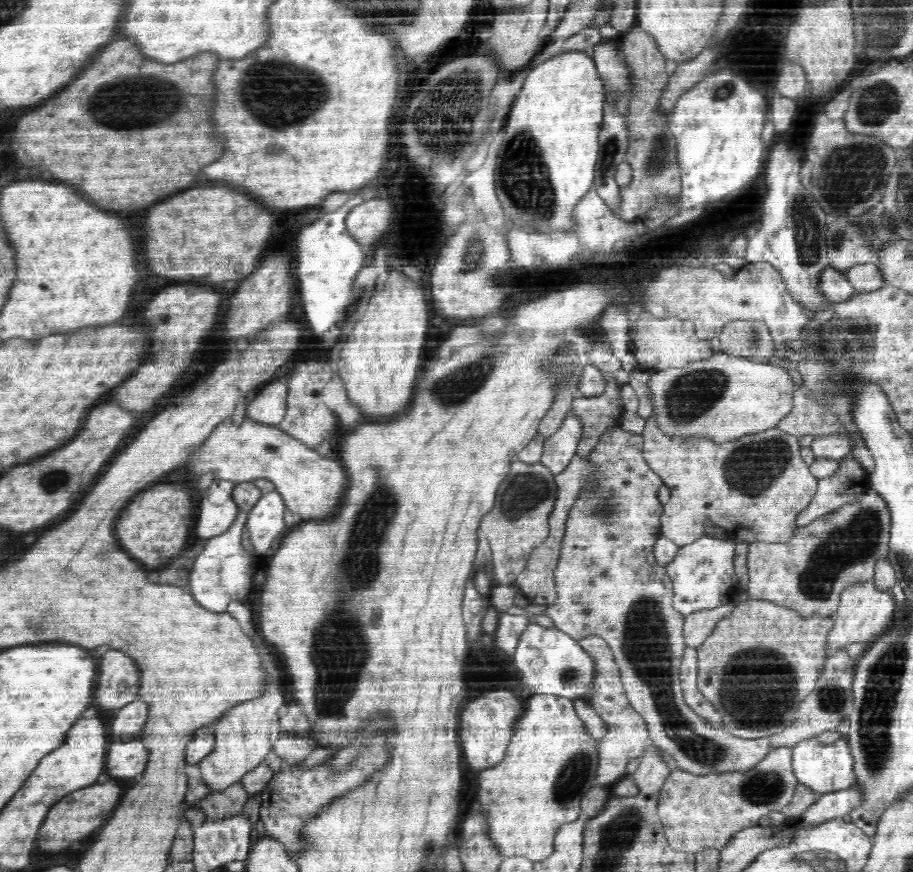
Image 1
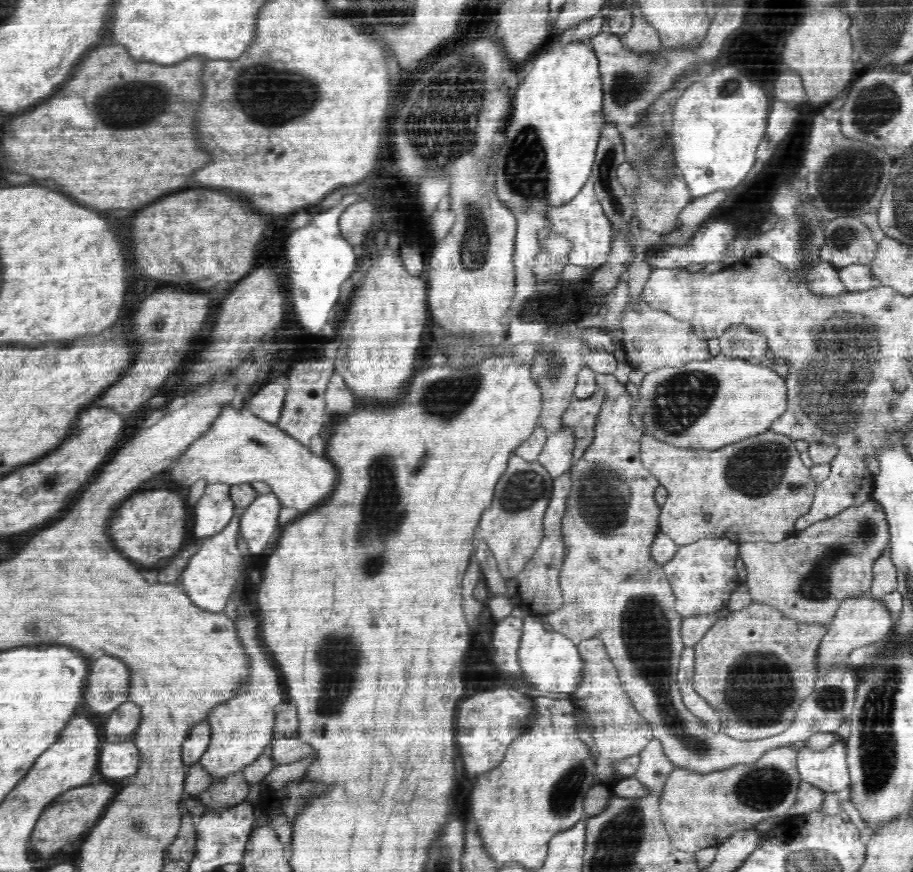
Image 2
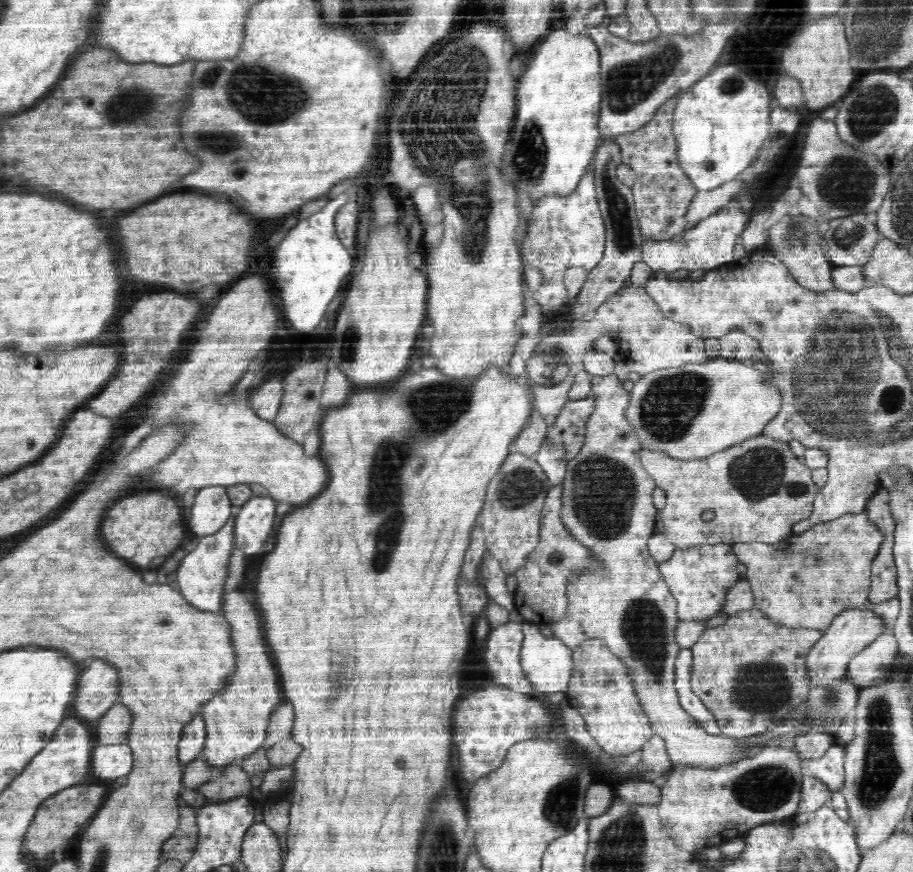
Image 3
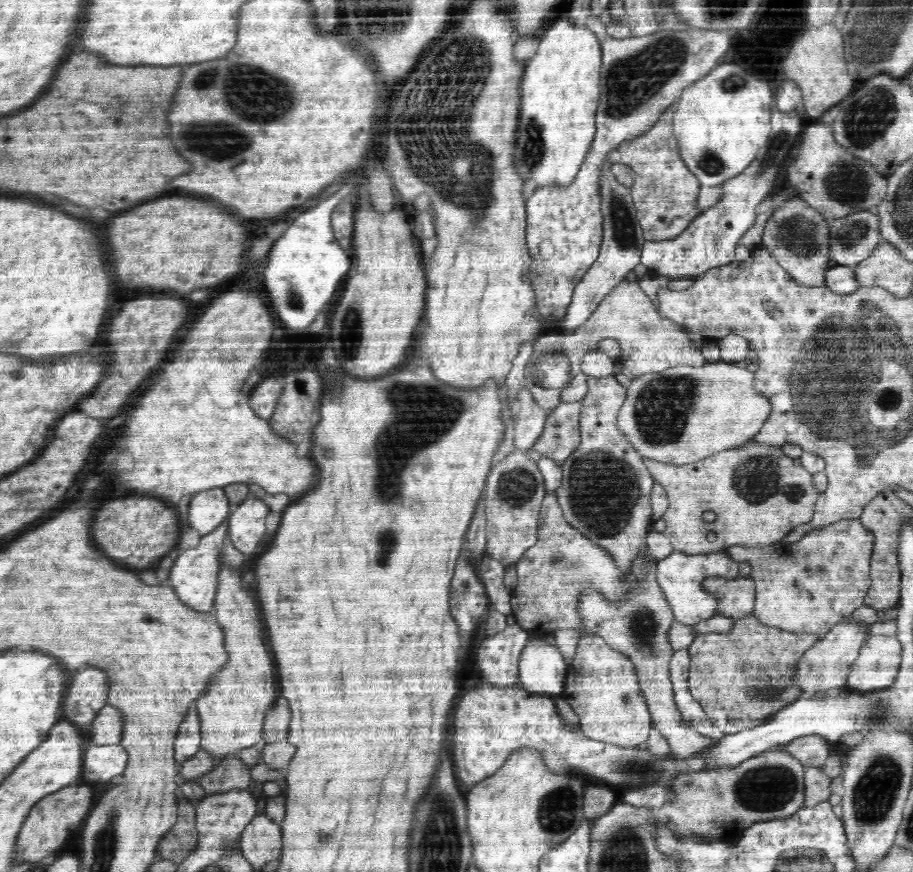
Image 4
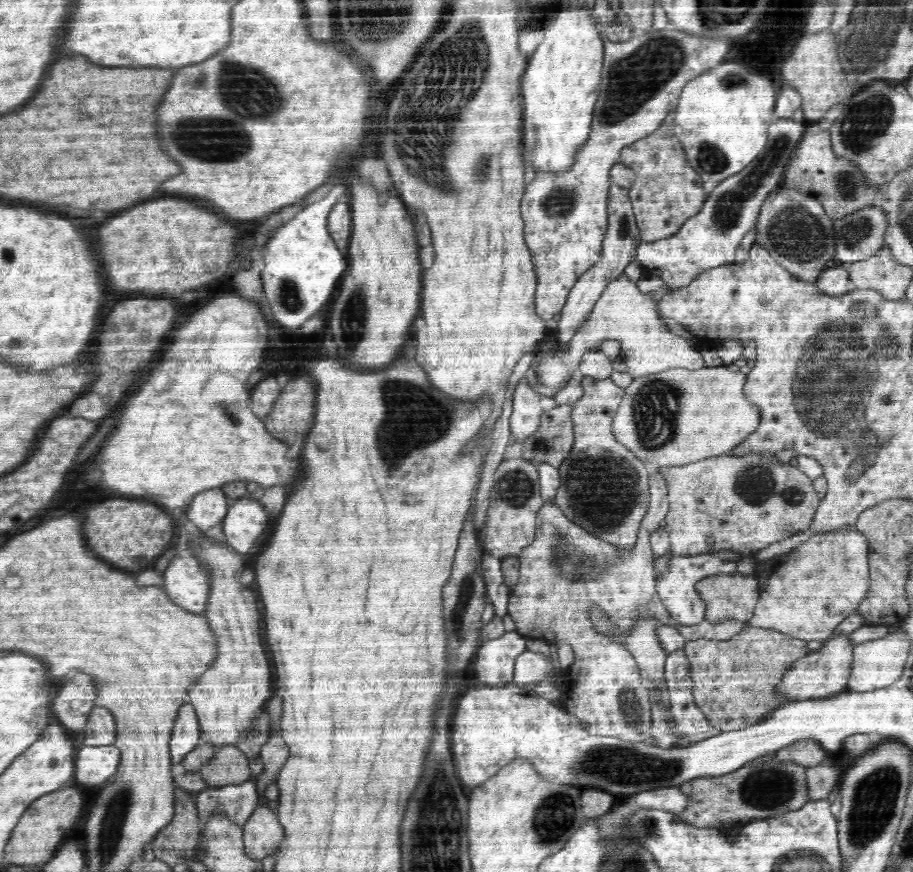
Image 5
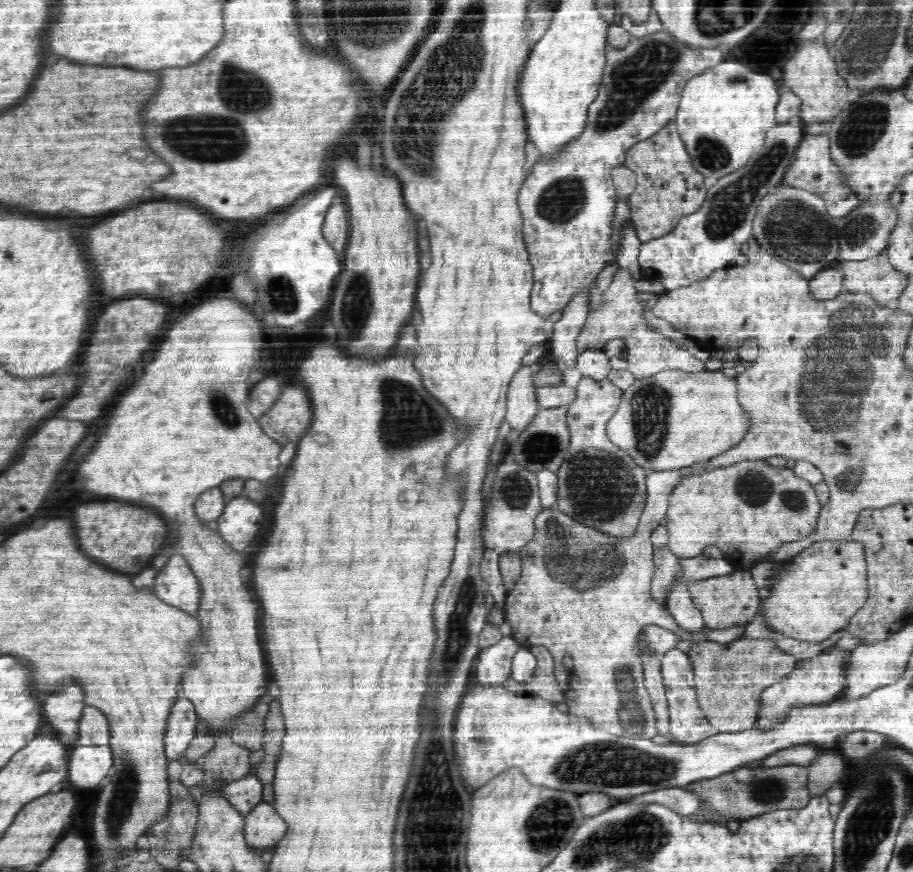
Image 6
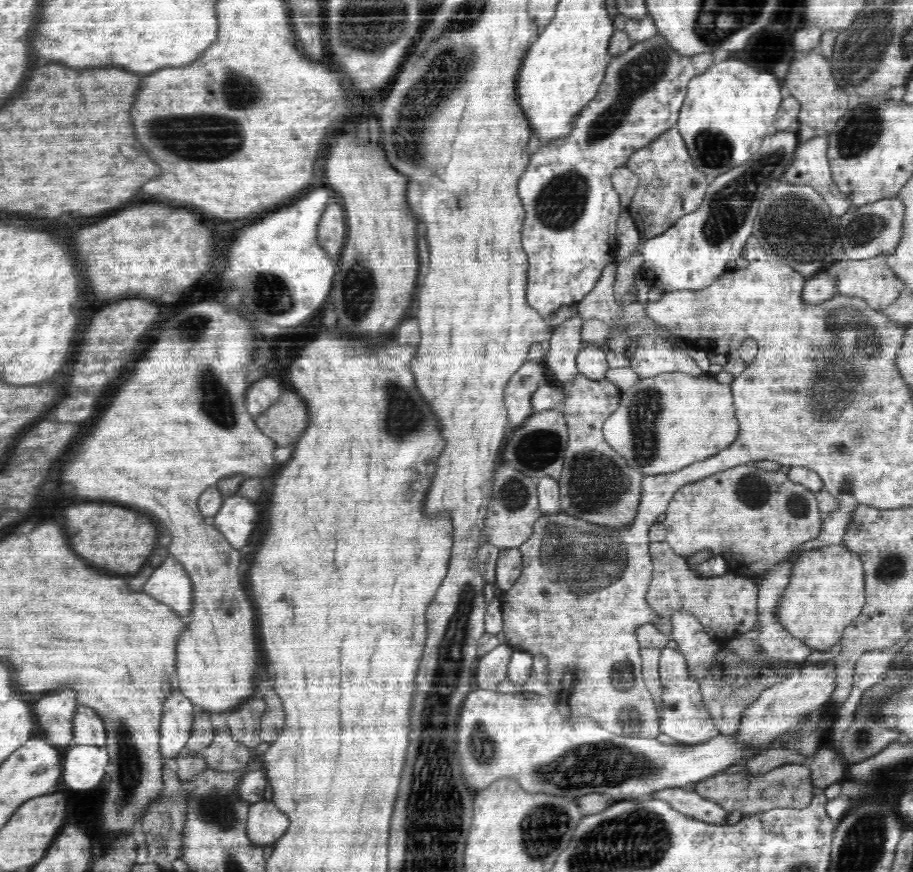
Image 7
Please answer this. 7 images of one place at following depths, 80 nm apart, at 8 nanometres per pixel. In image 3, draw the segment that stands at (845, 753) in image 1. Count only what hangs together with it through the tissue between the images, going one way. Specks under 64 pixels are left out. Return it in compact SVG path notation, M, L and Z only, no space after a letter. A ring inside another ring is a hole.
M836 742L820 758L802 758L800 760L802 776L818 779L829 791L842 790L846 782L845 747Z

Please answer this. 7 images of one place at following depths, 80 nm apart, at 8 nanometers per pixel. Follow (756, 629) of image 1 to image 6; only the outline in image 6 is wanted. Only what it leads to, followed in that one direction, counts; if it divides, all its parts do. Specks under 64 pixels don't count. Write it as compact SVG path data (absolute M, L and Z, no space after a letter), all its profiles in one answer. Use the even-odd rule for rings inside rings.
M742 635L726 644L708 640L691 644L680 639L675 647L689 656L697 702L718 732L742 732L752 728L760 714L764 690L780 682L796 666L796 658L776 650L770 639L750 639Z

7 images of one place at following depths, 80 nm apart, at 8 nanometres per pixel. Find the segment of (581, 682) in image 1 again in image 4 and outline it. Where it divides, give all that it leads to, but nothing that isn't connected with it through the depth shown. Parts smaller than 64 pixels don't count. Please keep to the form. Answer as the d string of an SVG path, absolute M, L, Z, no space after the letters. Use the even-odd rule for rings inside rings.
M528 630L528 640L522 649L520 678L526 692L534 695L553 696L564 692L569 673L567 657L559 645L544 641Z

